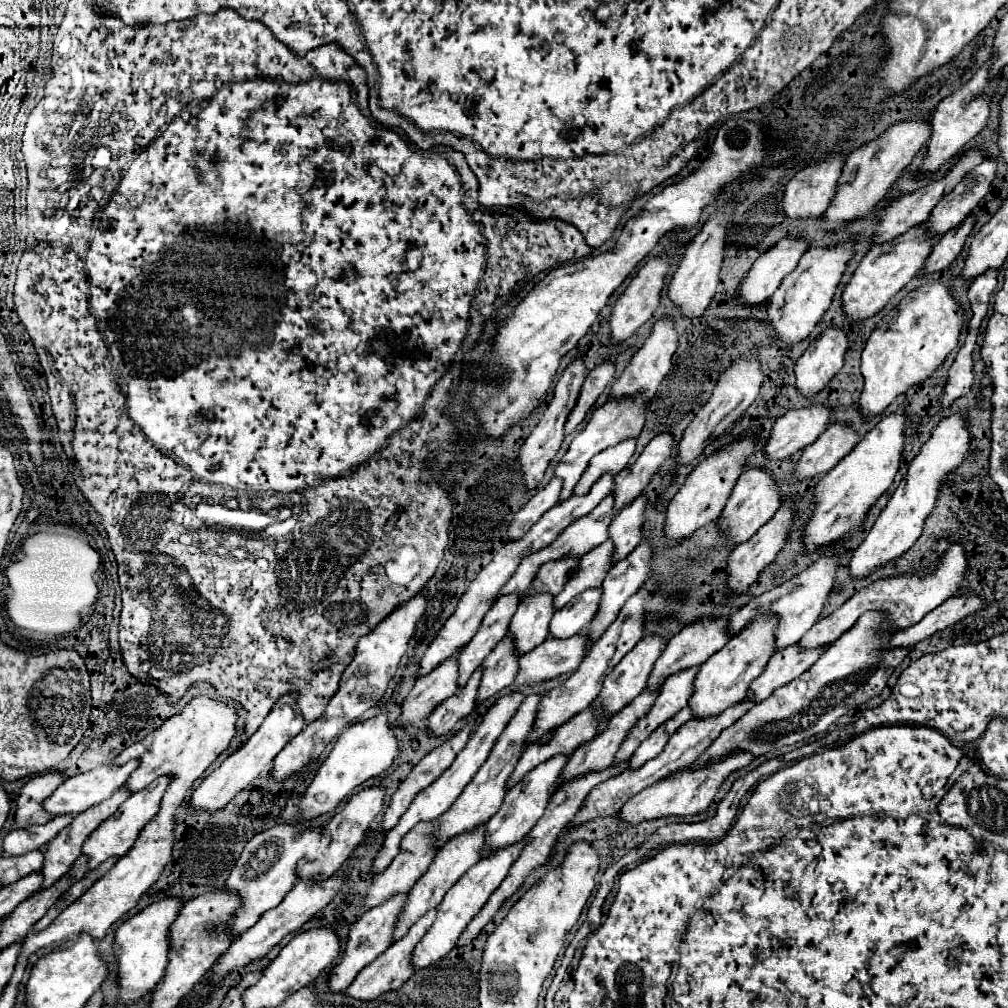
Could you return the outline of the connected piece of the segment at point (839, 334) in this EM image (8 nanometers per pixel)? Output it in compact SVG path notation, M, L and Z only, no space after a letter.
M827 327L821 337L813 339L807 351L795 363L795 389L803 397L813 397L823 391L843 367L847 337L841 329Z

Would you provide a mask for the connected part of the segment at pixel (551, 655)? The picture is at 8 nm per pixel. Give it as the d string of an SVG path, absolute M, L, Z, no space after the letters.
M583 635L569 637L567 641L549 637L539 647L519 657L519 671L515 683L531 687L565 673L573 673L585 657L585 647L587 637Z

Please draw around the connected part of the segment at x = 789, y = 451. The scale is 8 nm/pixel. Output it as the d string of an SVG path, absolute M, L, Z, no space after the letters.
M813 405L789 411L783 417L779 417L763 447L765 459L781 461L811 445L825 429L829 415L831 415L829 407Z

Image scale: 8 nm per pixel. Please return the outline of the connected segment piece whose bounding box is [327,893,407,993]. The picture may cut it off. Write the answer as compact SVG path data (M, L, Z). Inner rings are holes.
M395 895L391 897L387 903L367 911L363 917L359 917L351 929L349 929L349 937L347 937L347 945L345 945L345 951L343 951L343 957L341 961L331 969L329 973L329 979L327 979L327 987L331 993L341 993L347 989L347 985L353 983L353 977L363 969L367 967L367 963L373 963L389 945L391 945L391 935L393 935L393 927L395 927L395 921L403 909L407 901L407 895Z

